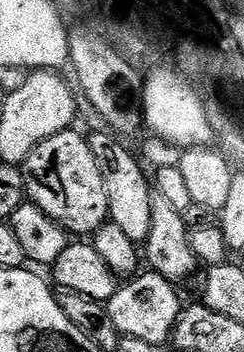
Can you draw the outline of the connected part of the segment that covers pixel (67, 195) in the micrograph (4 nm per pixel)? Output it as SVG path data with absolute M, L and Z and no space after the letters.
M75 128L62 130L57 136L37 144L37 148L33 148L33 152L23 162L21 169L27 198L34 206L41 208L41 212L45 212L49 220L53 220L61 229L66 230L68 235L94 236L109 222L109 202L101 168L97 168L97 160L89 148L86 137L82 133L79 135L77 131Z

